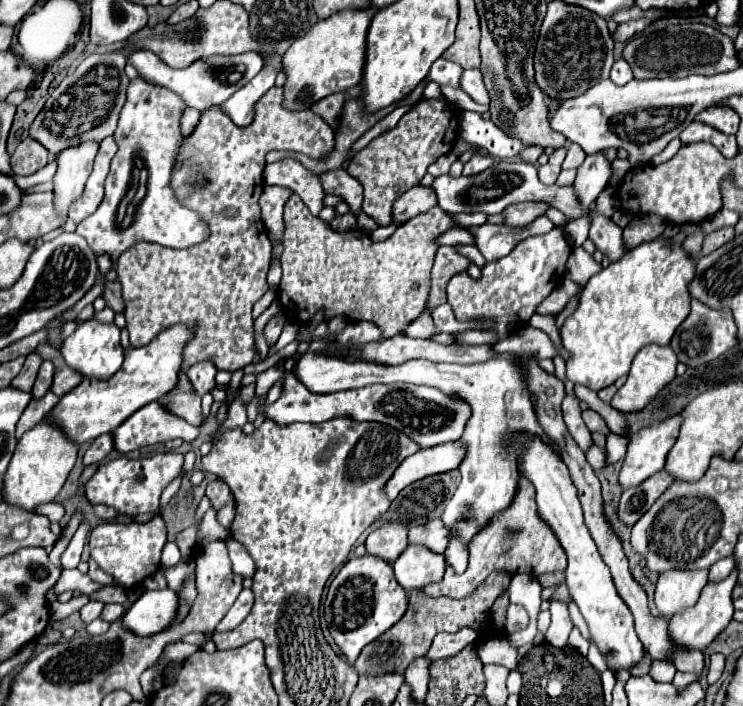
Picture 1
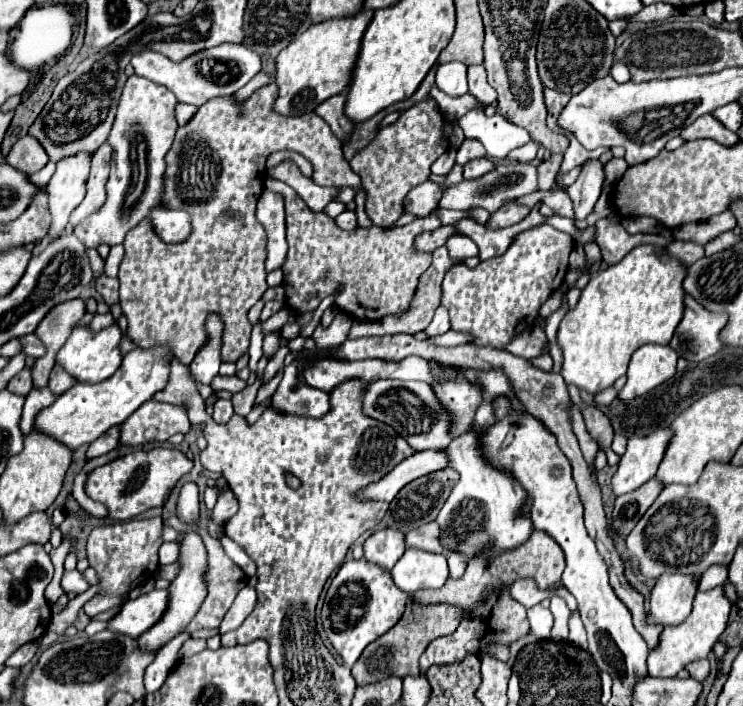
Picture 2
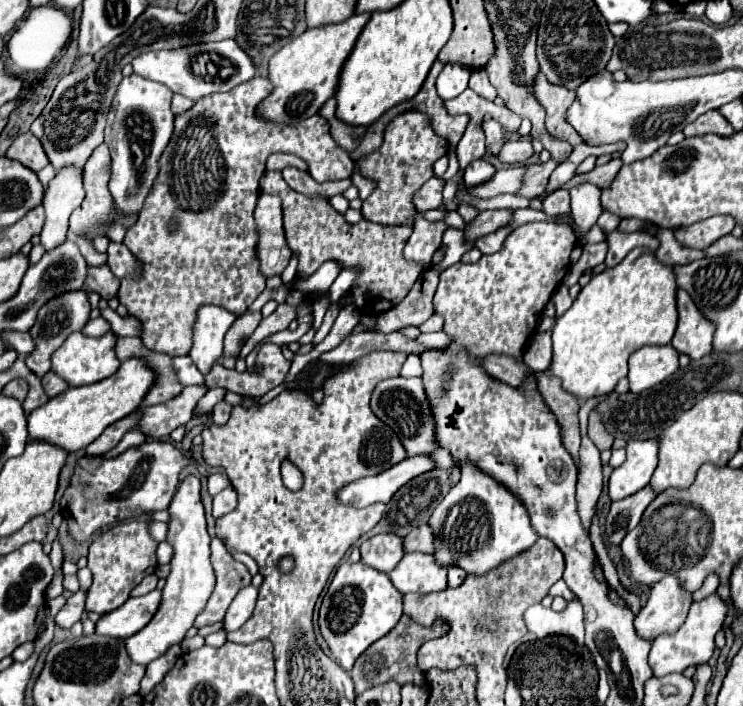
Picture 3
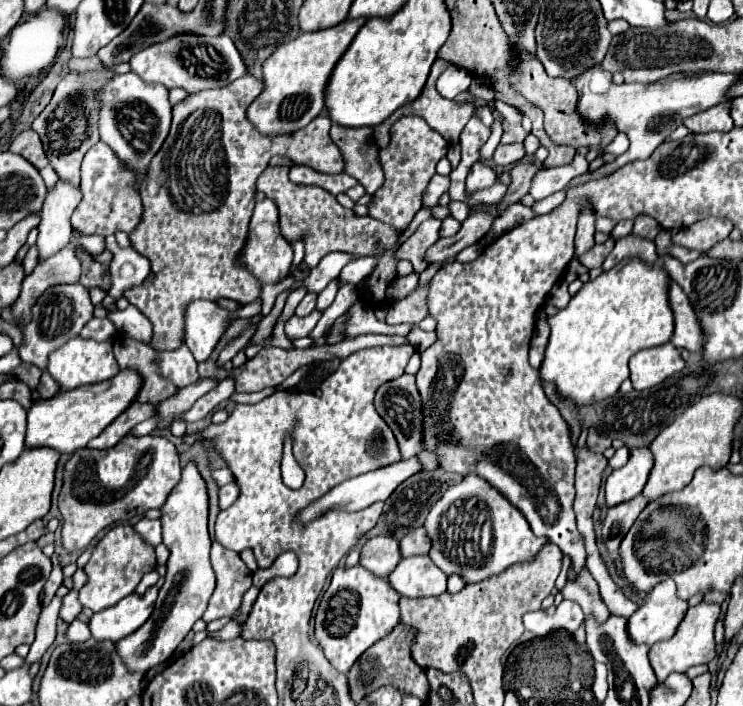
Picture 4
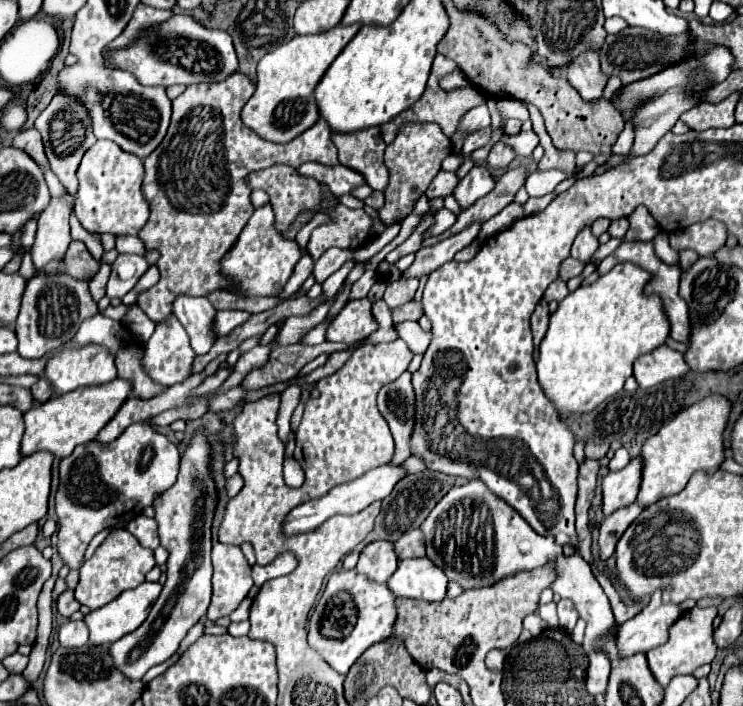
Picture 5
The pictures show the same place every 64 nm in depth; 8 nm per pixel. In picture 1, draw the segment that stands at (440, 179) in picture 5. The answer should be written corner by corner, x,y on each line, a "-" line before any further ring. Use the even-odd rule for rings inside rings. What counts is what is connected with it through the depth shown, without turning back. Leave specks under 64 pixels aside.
414,186
394,204
394,222
406,222
422,212
428,212
436,204
438,200
432,186

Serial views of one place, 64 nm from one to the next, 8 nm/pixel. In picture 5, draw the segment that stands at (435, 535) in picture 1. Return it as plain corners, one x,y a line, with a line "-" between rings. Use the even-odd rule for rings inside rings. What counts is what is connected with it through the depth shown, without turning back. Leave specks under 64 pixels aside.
410,528
394,542
394,548
396,548
398,560
422,558
422,556
426,556
424,554
424,534
420,530

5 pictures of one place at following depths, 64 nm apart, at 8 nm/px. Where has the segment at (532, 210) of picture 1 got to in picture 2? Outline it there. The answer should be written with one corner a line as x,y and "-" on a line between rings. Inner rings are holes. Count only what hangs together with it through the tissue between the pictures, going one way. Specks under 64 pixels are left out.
508,204
508,206
502,206
500,210
492,212
486,226
488,228
506,228
506,226
512,226
512,224
518,224
520,220
524,220
524,216
528,216
528,212
530,212
530,208

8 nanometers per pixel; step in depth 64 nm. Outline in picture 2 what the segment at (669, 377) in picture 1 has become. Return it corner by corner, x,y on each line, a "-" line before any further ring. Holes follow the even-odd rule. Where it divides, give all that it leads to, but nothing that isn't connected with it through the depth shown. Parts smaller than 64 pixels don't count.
646,344
638,348
628,366
628,382
618,396
628,402
644,392
650,392
676,374
676,360
678,354
670,346

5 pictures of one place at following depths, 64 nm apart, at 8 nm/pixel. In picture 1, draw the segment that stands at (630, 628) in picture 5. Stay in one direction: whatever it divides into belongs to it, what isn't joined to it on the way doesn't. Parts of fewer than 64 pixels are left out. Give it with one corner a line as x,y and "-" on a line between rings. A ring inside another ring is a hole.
708,570
696,572
662,572
654,592
654,604
662,618
670,620
698,600
702,588
706,586

